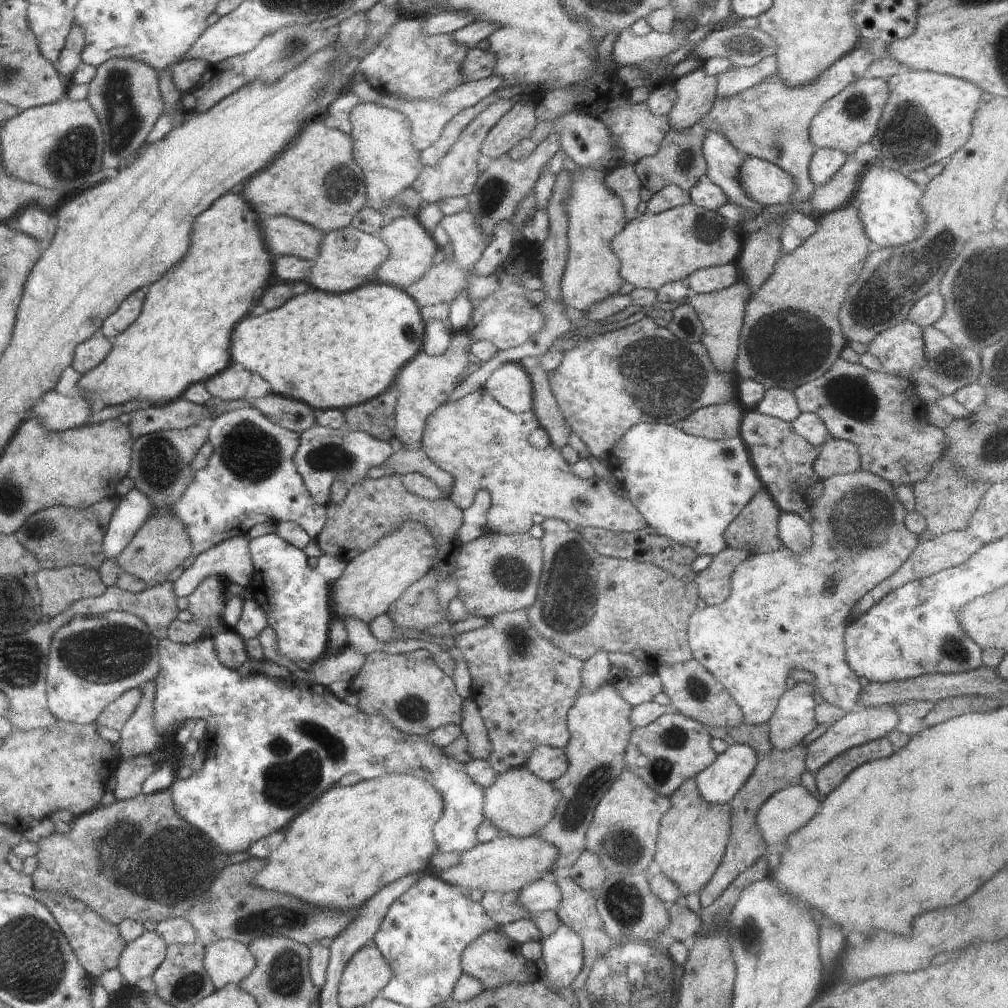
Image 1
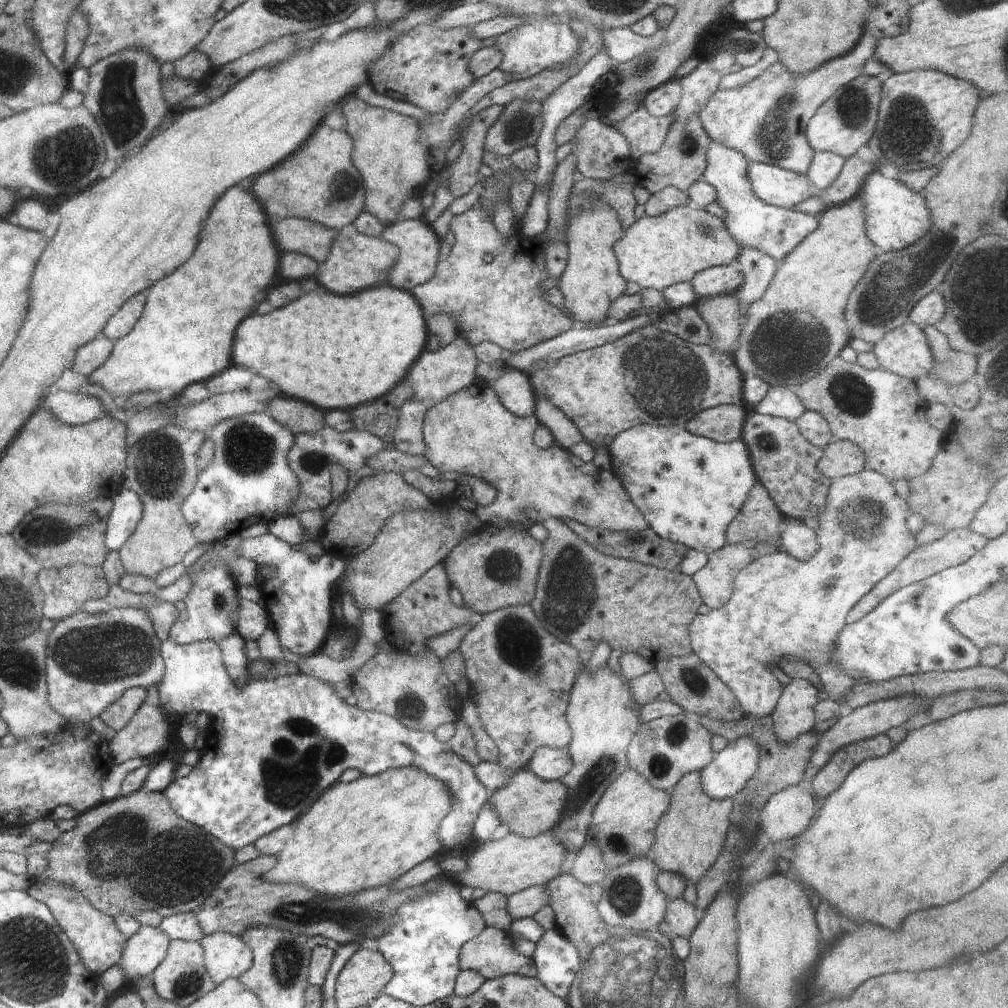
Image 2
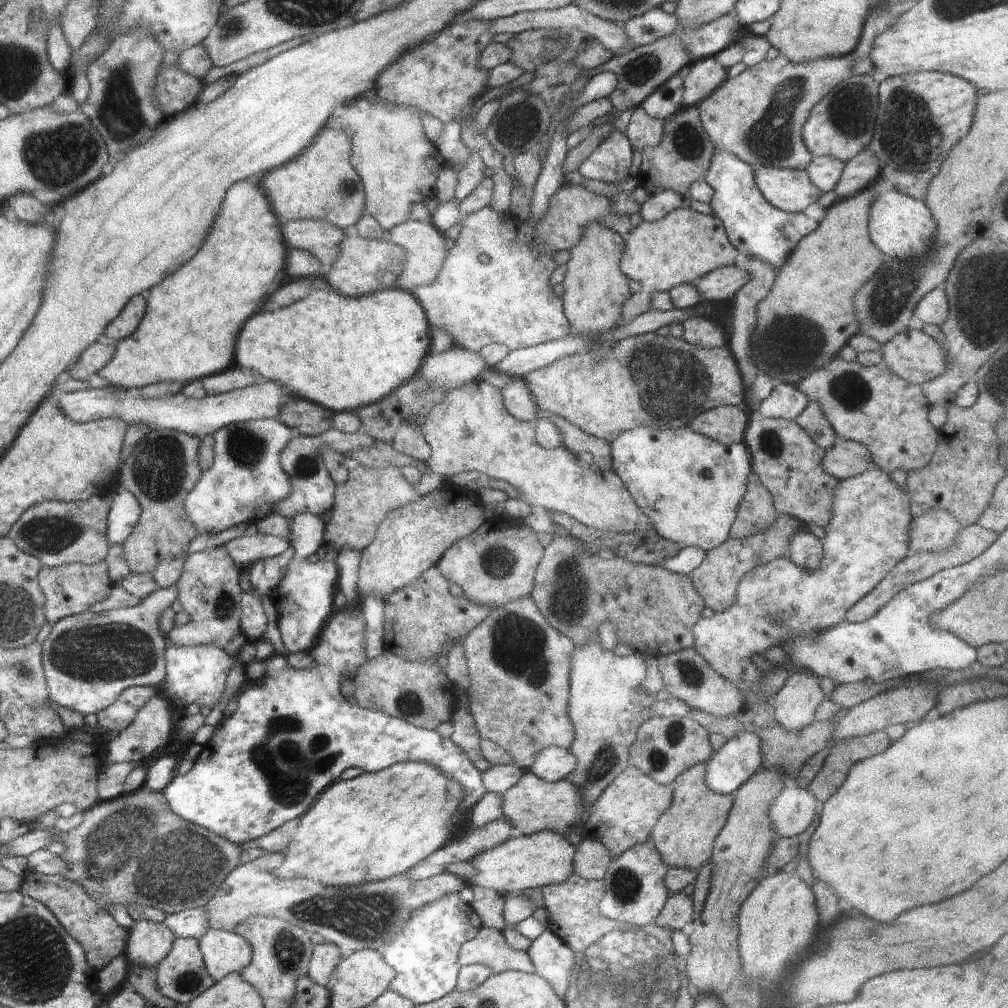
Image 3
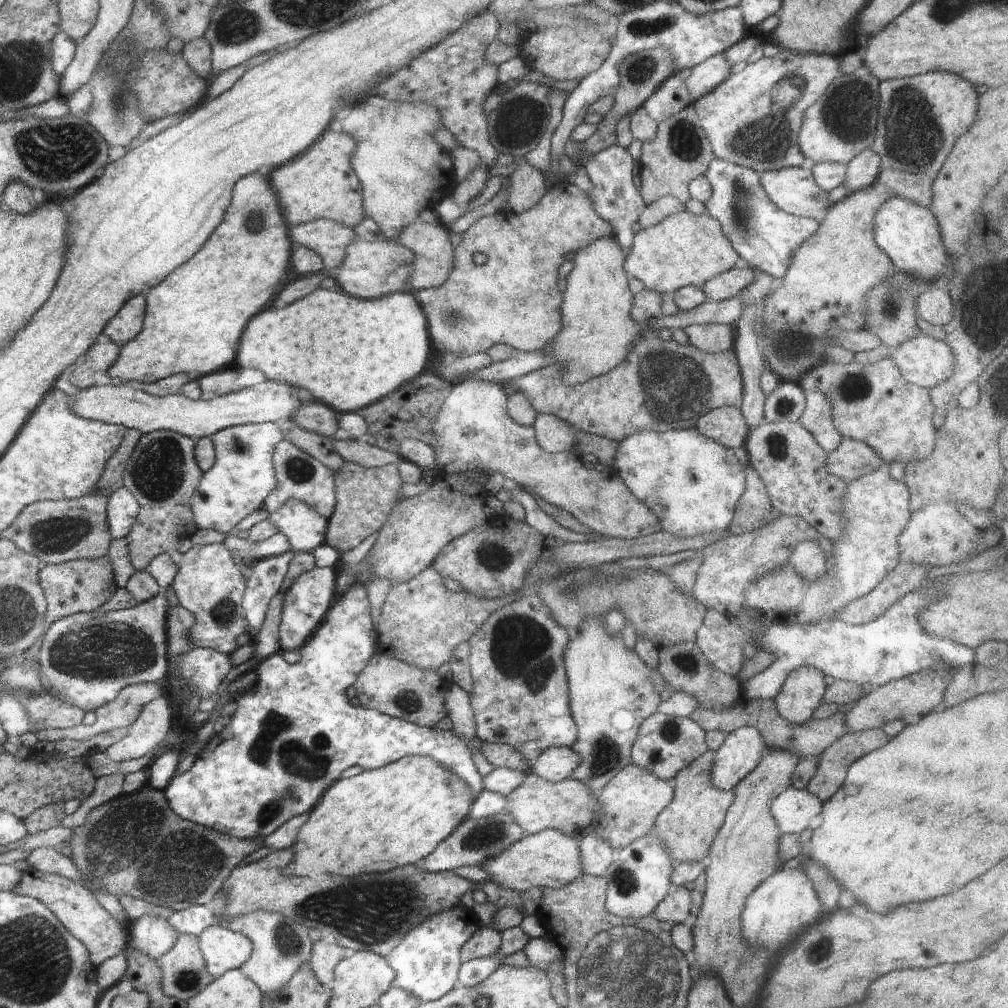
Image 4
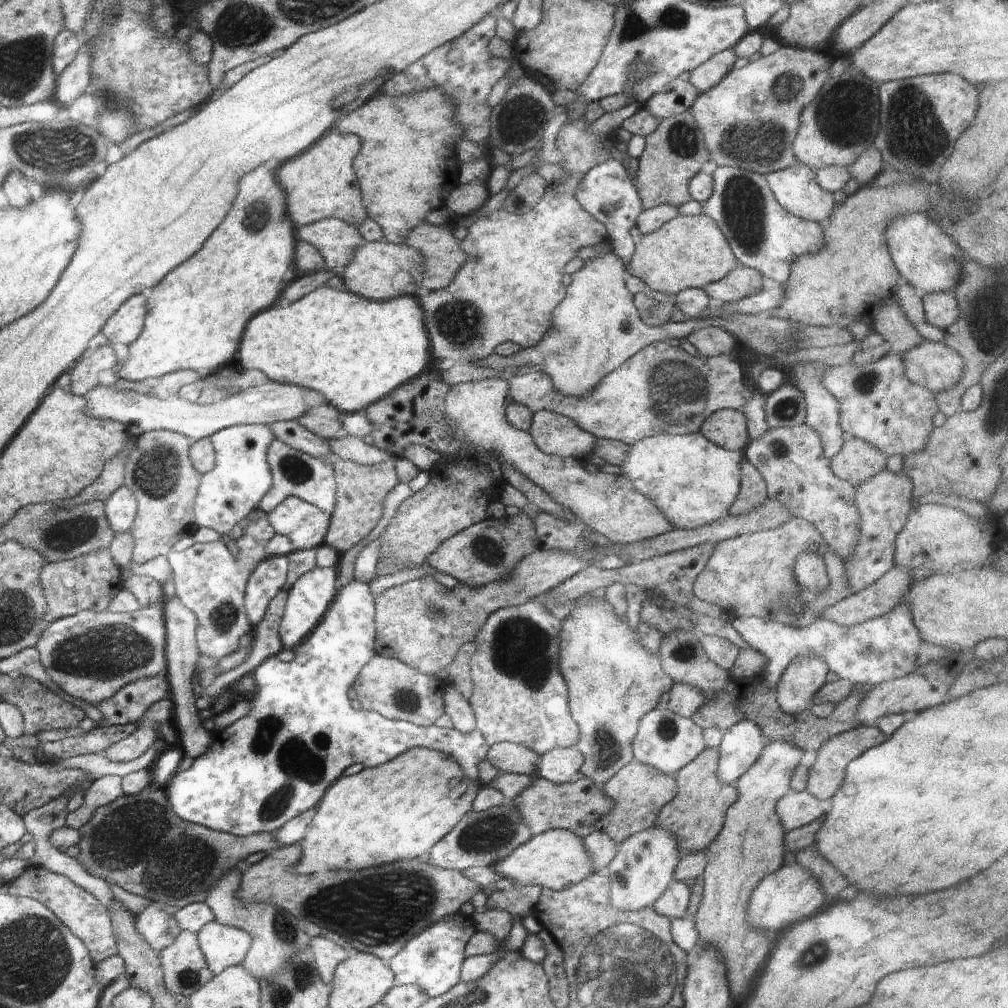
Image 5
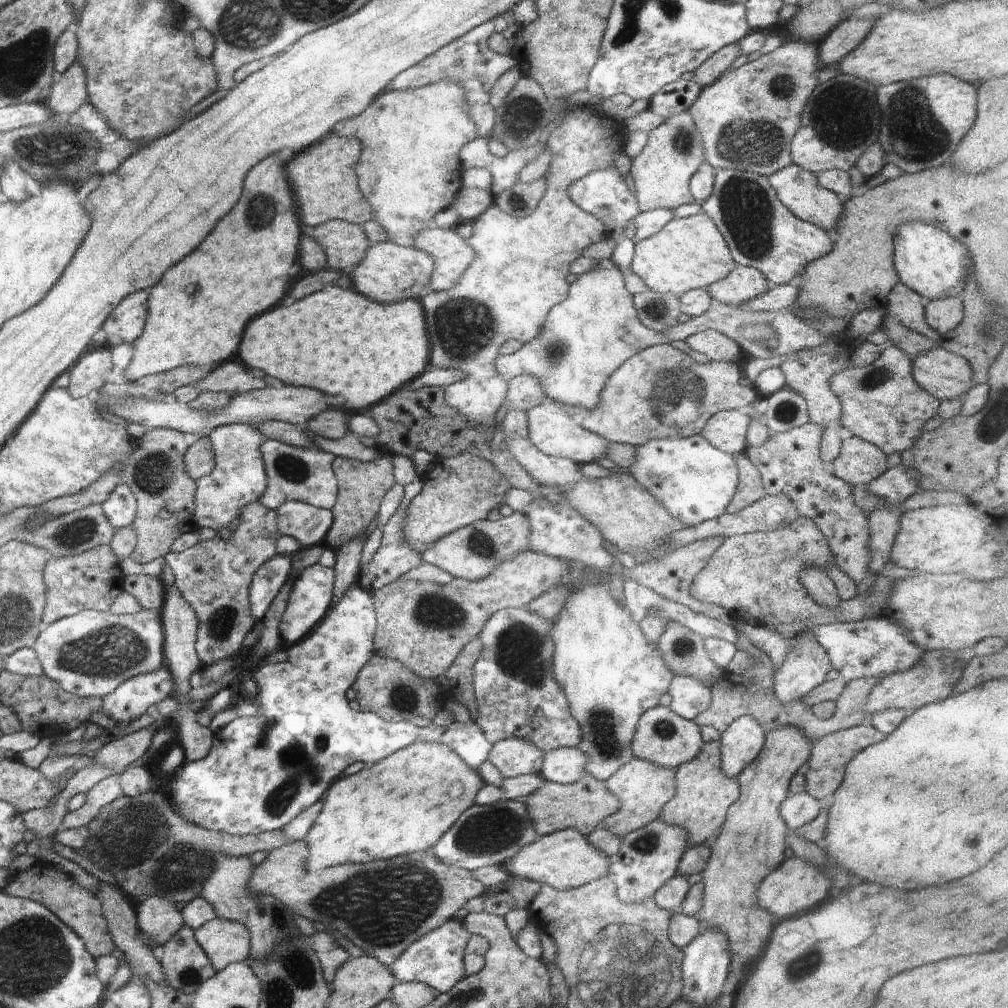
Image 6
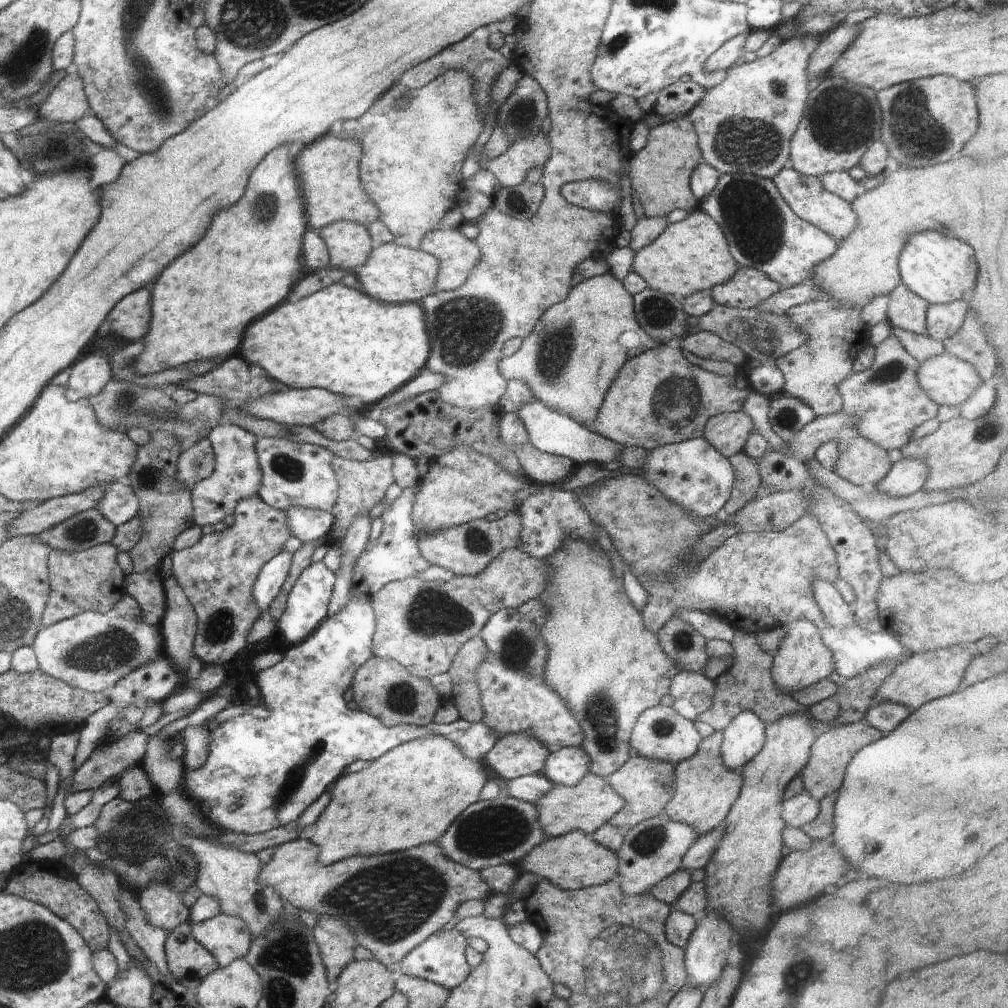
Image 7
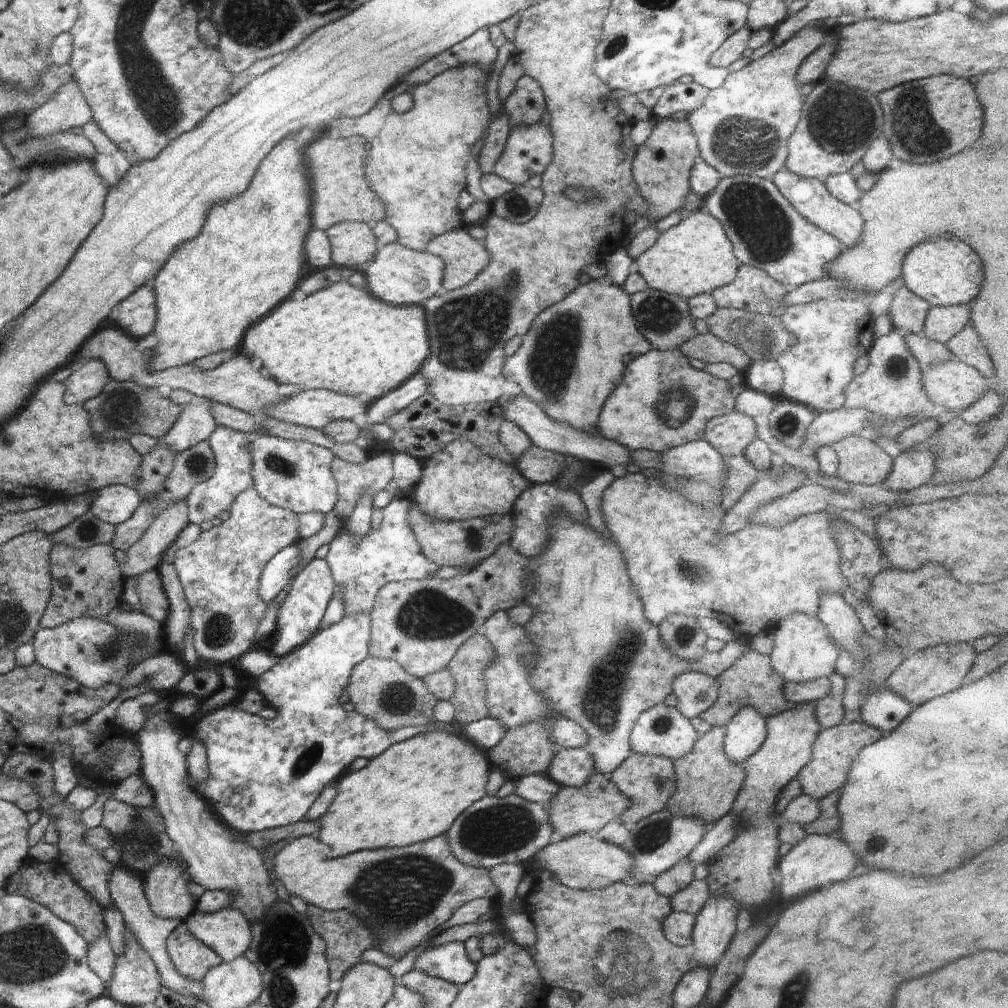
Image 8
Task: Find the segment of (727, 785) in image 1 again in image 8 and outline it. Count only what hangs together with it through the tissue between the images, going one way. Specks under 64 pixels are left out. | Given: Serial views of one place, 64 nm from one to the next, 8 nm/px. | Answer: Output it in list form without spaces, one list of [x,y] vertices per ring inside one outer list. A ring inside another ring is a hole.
[[[742,706],[725,728],[724,752],[738,764],[750,758],[762,746],[767,735],[765,717],[752,706]]]

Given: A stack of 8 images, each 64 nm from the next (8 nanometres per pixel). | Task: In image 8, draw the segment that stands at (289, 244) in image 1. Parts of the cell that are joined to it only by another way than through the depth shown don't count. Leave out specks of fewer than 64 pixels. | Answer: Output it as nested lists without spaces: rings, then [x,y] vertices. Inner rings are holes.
[[[340,222],[326,230],[336,266],[358,268],[374,260],[381,245],[373,228],[364,222]]]

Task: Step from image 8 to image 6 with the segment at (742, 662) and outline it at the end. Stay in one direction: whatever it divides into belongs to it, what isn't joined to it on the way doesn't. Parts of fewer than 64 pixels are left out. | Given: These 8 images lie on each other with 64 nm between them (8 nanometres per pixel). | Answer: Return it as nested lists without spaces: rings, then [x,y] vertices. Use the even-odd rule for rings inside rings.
[[[736,629],[736,650],[743,651],[747,656],[747,666],[744,673],[734,673],[726,671],[724,676],[711,687],[710,708],[704,710],[694,717],[694,722],[699,726],[712,726],[714,730],[723,733],[729,724],[738,720],[742,714],[752,716],[754,720],[761,724],[762,728],[768,732],[770,730],[780,730],[784,726],[792,726],[800,730],[813,744],[816,740],[828,736],[832,732],[859,725],[869,719],[868,697],[876,685],[883,679],[883,676],[868,676],[868,678],[858,678],[846,681],[846,686],[842,688],[842,694],[836,700],[836,712],[830,719],[818,719],[813,713],[811,706],[804,704],[801,700],[796,700],[792,704],[782,704],[773,689],[774,662],[770,656],[760,650],[741,629]]]

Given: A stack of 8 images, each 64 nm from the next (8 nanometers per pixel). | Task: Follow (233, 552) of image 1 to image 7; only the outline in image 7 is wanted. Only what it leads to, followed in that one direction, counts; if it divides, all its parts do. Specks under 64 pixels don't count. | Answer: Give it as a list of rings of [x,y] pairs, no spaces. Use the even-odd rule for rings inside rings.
[[[86,611],[42,628],[31,646],[39,669],[62,680],[70,688],[90,693],[106,691],[163,652],[158,642],[160,632],[156,632],[154,625],[146,624],[145,616],[143,614],[143,619],[138,620],[136,617]]]

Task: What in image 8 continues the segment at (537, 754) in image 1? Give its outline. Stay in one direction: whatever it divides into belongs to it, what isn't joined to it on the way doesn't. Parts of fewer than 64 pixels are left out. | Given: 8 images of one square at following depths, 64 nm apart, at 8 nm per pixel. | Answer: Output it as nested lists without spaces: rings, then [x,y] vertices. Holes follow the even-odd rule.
[[[558,747],[547,770],[560,786],[581,787],[595,772],[594,758],[583,748]]]

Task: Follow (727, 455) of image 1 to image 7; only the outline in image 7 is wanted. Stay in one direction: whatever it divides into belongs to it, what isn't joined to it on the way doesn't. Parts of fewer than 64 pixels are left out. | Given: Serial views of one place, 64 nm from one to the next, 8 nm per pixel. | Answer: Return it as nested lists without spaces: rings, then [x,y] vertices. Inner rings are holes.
[[[704,437],[683,440],[678,444],[664,444],[648,451],[646,466],[640,474],[662,496],[678,504],[688,516],[712,518],[726,504],[734,484],[734,467]]]

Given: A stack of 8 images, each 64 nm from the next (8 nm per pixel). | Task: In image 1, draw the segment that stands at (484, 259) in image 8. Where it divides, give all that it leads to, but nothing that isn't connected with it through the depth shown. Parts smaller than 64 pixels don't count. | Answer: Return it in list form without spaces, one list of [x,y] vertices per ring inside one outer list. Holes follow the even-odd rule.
[[[396,218],[390,224],[385,224],[378,232],[378,237],[388,248],[390,256],[378,266],[377,280],[384,280],[388,285],[406,290],[410,284],[418,282],[432,266],[434,254],[438,246],[431,234],[415,218]]]

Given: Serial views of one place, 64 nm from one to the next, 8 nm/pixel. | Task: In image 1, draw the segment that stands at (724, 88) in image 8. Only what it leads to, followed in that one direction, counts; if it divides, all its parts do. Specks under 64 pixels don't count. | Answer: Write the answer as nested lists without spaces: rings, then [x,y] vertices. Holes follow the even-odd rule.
[[[860,43],[848,54],[837,60],[816,84],[806,84],[802,88],[790,88],[780,82],[777,74],[760,86],[748,88],[730,98],[716,98],[710,112],[706,112],[703,123],[706,130],[718,130],[726,140],[746,157],[761,158],[779,166],[796,180],[798,186],[794,196],[786,202],[790,206],[800,206],[808,201],[814,192],[809,175],[809,166],[814,156],[815,146],[810,142],[810,122],[826,106],[827,100],[836,96],[843,88],[864,78],[866,68],[874,60],[870,46]]]

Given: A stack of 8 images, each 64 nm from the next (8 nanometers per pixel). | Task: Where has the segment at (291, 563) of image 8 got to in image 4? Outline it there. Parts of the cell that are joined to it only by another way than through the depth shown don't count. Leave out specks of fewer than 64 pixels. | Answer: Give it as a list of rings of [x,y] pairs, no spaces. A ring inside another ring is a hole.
[[[288,550],[276,557],[267,557],[252,564],[250,578],[245,582],[242,609],[247,629],[253,637],[265,622],[270,602],[282,592],[283,581],[295,553]]]

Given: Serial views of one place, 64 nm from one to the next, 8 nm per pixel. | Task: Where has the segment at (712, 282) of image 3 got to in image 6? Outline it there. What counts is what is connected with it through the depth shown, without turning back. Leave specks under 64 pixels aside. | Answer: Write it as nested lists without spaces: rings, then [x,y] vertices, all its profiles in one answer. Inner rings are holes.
[[[737,265],[726,280],[720,280],[708,288],[708,294],[725,305],[748,305],[752,300],[770,292],[765,276],[758,269]]]

